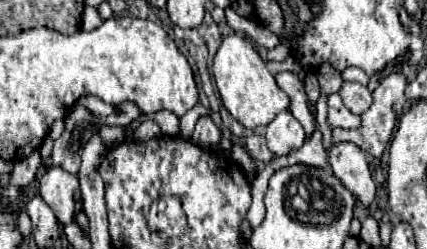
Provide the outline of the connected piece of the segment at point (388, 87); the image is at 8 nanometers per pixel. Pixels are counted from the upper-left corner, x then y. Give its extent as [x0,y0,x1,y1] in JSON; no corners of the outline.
[331,72,407,156]

